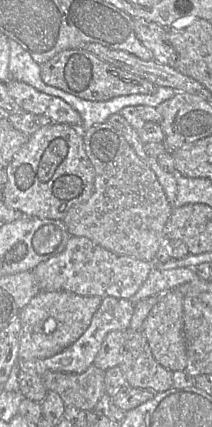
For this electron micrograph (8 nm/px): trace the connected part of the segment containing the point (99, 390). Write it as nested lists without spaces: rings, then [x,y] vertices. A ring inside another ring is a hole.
[[[92,364],[81,374],[47,371],[42,381],[48,391],[56,392],[65,406],[93,411],[105,393],[105,371]]]

